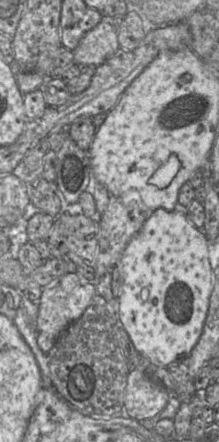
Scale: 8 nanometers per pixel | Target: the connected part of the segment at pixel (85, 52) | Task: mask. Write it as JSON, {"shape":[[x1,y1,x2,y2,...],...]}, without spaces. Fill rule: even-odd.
{"shape":[[99,22,88,31,72,51,79,66,99,66,120,48,117,30,107,22]]}

